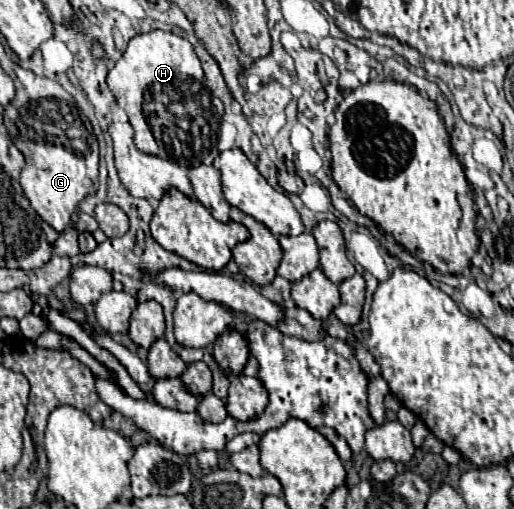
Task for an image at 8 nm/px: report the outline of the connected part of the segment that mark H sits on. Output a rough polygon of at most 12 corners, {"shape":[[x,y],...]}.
{"shape":[[134,35],[108,87],[140,151],[214,163],[220,113],[190,41]]}

